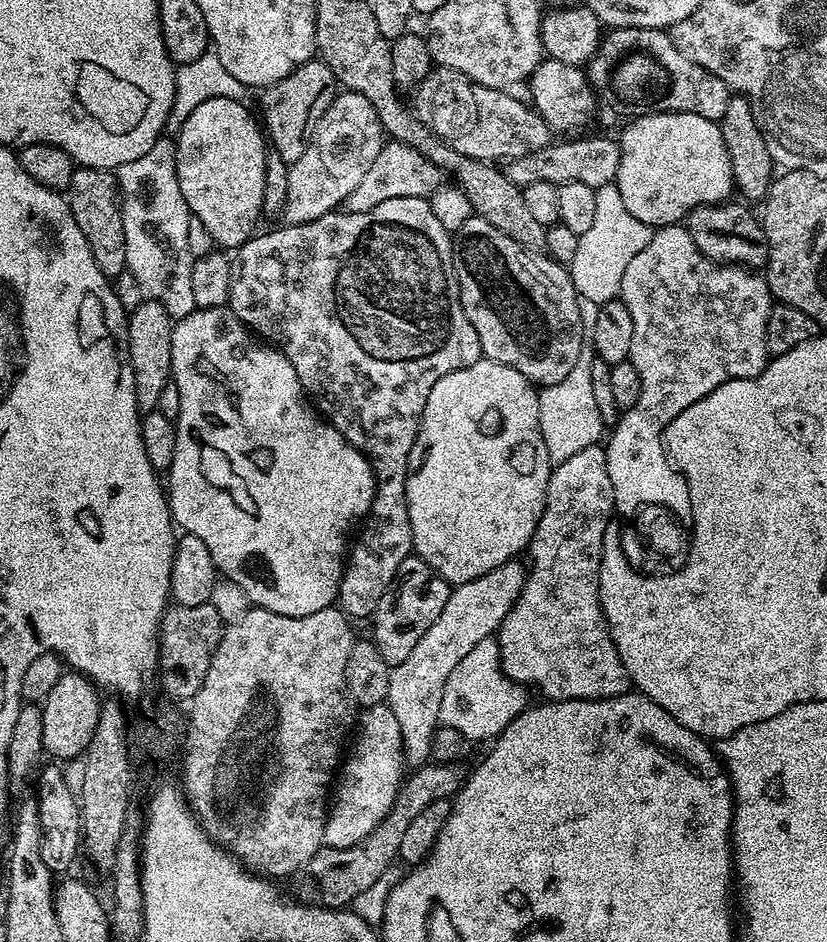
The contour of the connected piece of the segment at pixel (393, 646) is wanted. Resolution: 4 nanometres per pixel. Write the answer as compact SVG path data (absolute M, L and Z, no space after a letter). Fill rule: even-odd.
M407 556L402 566L398 566L394 582L386 590L386 594L382 594L382 602L378 602L376 614L370 620L371 635L389 666L401 664L406 662L406 658L410 658L410 650L418 646L422 634L426 634L426 630L434 626L438 614L442 614L442 606L446 606L449 591L449 584L421 556Z

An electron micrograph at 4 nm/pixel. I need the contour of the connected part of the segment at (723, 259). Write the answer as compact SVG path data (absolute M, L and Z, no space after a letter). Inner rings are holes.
M744 202L732 204L703 204L690 210L686 217L686 227L690 238L694 238L694 246L698 246L707 260L718 264L739 264L749 270L760 270L768 263L768 239L764 233L764 225L751 212Z

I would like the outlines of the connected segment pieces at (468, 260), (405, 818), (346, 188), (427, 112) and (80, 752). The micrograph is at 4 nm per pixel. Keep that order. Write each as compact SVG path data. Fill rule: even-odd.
M473 214L470 218L466 218L466 222L462 222L462 226L455 232L452 241L452 257L454 258L454 270L460 287L462 310L466 310L466 318L470 318L470 326L474 326L475 332L478 333L478 342L483 359L493 360L502 366L510 366L514 370L518 370L518 374L522 374L536 386L562 382L562 378L566 378L566 374L570 374L574 362L578 362L578 354L586 342L586 320L580 317L582 300L572 281L572 273L565 265L554 260L554 266L558 267L554 268L554 278L548 280L538 272L538 268L534 268L534 264L530 260L526 260L526 254L522 254L522 250L518 250L519 245L514 238L510 238L508 234L498 230L497 226L492 226L490 222L486 222L480 216Z
M429 762L426 764L420 765L419 768L409 771L407 773L406 779L403 784L400 786L400 793L396 795L396 801L394 802L394 806L390 810L390 814L386 819L382 822L378 822L378 826L374 830L370 830L370 834L366 834L366 838L362 838L362 842L360 844L355 844L354 846L346 846L345 848L330 848L330 847L323 847L320 851L314 854L314 858L310 858L304 865L301 866L299 872L295 873L294 881L296 880L296 892L295 895L299 897L303 903L306 904L314 904L319 905L322 908L338 908L341 910L347 909L349 907L348 904L351 900L356 900L359 898L363 892L368 892L371 890L372 887L375 886L376 883L379 882L380 879L384 876L384 871L387 870L388 867L391 866L392 863L397 863L398 857L400 855L400 847L402 846L402 837L405 836L406 830L410 826L410 822L414 822L414 818L418 818L418 814L422 814L422 810L426 810L431 804L434 802L438 802L439 800L448 800L449 798L455 797L456 793L459 792L460 787L464 785L466 779L466 772L465 769L460 769L461 765L459 763L454 764L437 764L435 762Z
M337 91L330 106L326 106L326 114L318 118L309 134L302 158L288 166L283 219L290 224L301 224L337 211L347 201L350 190L362 182L385 142L386 133L374 106L362 94Z
M437 65L413 91L417 119L456 152L487 163L511 162L553 143L554 130L531 103L482 86L452 67Z
M75 670L65 671L62 678L58 678L58 686L54 686L54 690L50 690L50 694L42 701L40 713L42 714L42 742L44 743L44 751L49 757L53 756L53 761L64 762L60 760L72 760L83 757L87 753L90 746L90 738L94 738L94 730L98 726L98 714L100 713L100 705L102 696L96 693L96 688L91 679L83 676L81 672Z

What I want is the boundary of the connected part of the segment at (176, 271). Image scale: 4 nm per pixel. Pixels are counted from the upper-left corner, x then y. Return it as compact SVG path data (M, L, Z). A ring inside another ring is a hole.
M161 138L134 162L115 169L120 190L120 213L126 234L127 271L134 274L145 297L157 300L174 318L196 311L191 270L194 257L186 242L190 213L186 198L178 186L176 146L171 139Z

